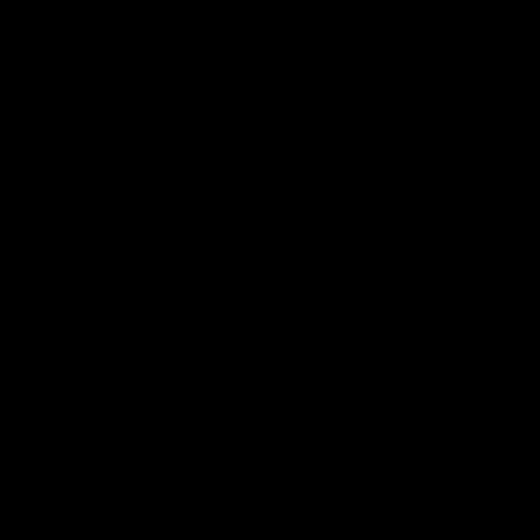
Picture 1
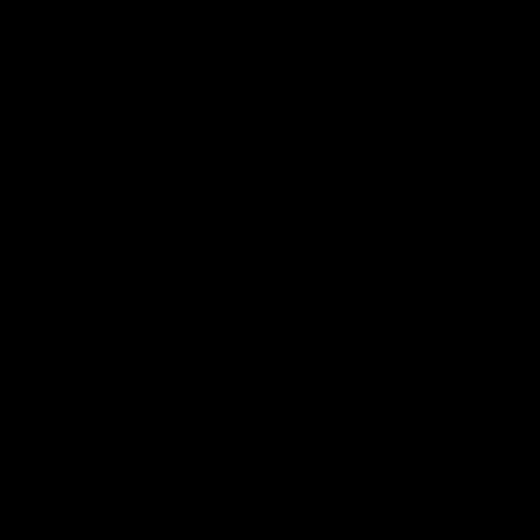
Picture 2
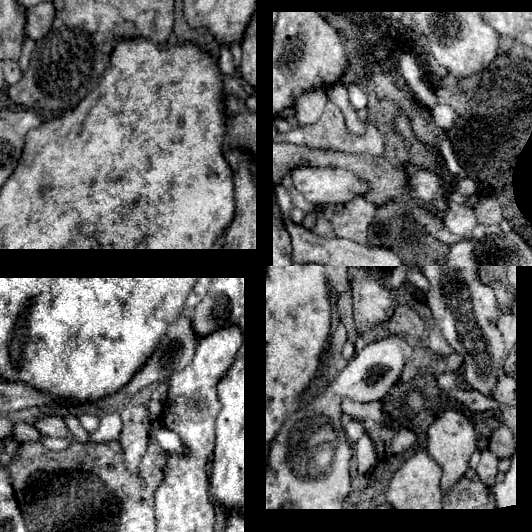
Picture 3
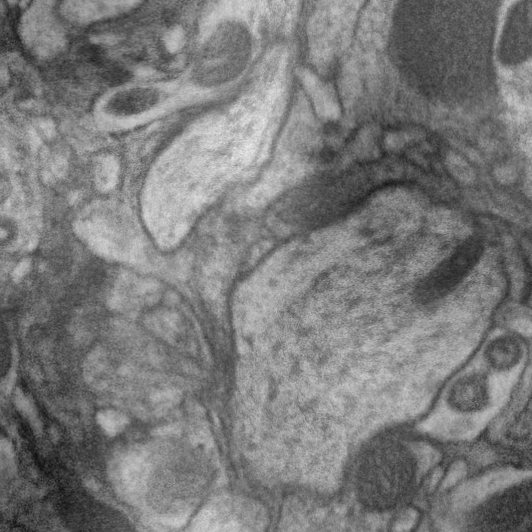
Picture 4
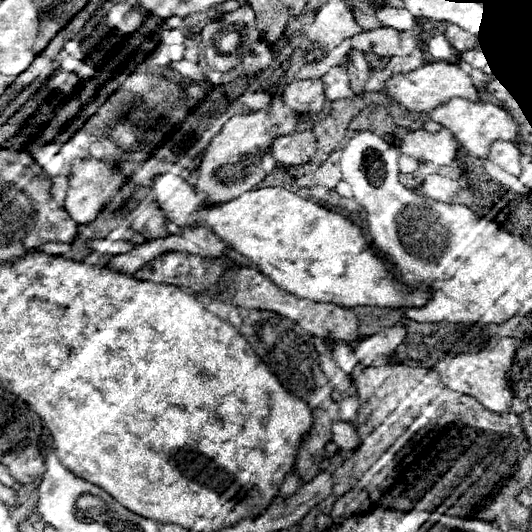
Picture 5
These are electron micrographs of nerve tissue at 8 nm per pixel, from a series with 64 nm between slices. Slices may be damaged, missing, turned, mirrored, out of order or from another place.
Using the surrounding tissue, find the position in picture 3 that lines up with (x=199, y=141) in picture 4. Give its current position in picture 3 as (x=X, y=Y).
(x=293, y=350)

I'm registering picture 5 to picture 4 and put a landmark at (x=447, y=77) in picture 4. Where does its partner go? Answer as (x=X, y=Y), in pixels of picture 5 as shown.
(x=404, y=471)

